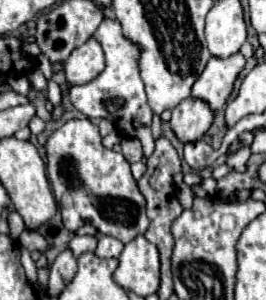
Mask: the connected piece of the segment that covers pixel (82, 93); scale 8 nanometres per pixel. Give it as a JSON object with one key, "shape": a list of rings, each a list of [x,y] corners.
{"shape":[[[104,19],[102,25],[96,29],[94,37],[102,43],[104,55],[106,55],[106,67],[96,77],[96,81],[84,83],[84,85],[72,85],[70,87],[70,103],[88,119],[108,119],[112,121],[126,137],[138,137],[144,147],[144,157],[148,159],[154,149],[154,137],[150,133],[150,121],[152,121],[152,109],[148,109],[148,101],[144,97],[144,81],[140,77],[136,57],[140,51],[136,45],[132,45],[128,39],[124,39],[120,23],[112,19]]]}

